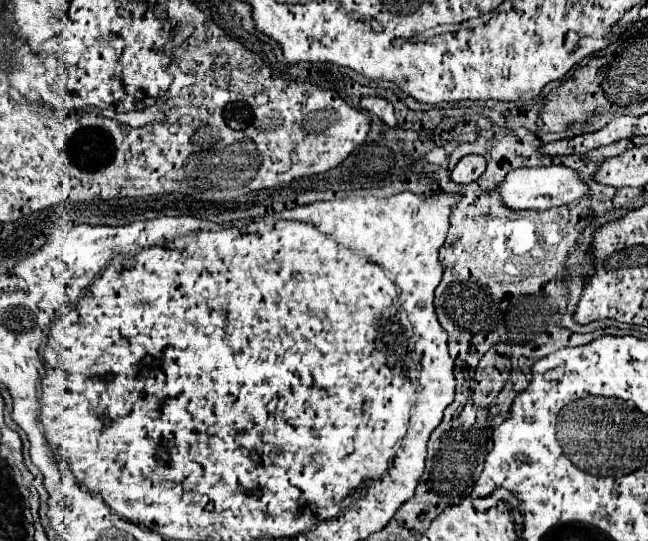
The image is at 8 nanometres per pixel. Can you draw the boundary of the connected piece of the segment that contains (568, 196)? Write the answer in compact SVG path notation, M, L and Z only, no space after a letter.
M556 165L556 167L540 167L540 169L514 169L508 173L504 185L500 187L502 199L510 209L536 209L536 211L546 211L552 207L568 205L574 203L582 197L590 195L588 183L580 177L576 169Z

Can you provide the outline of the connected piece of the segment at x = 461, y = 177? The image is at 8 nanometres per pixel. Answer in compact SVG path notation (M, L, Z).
M466 155L458 161L458 165L452 171L452 181L458 185L474 183L486 169L486 161L482 155Z

